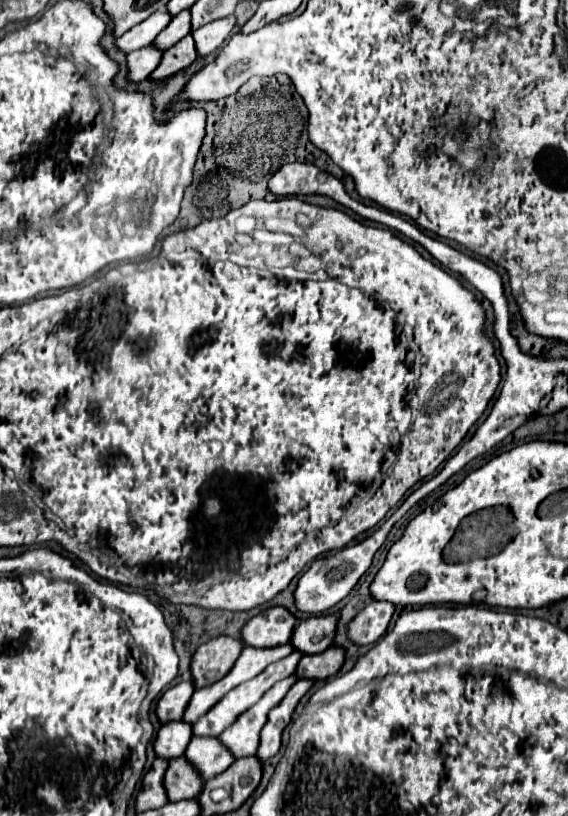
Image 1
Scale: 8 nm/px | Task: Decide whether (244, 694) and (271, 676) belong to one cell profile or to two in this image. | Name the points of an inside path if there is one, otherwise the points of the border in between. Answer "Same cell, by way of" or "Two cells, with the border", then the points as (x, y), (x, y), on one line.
Same cell, by way of (259, 685)

